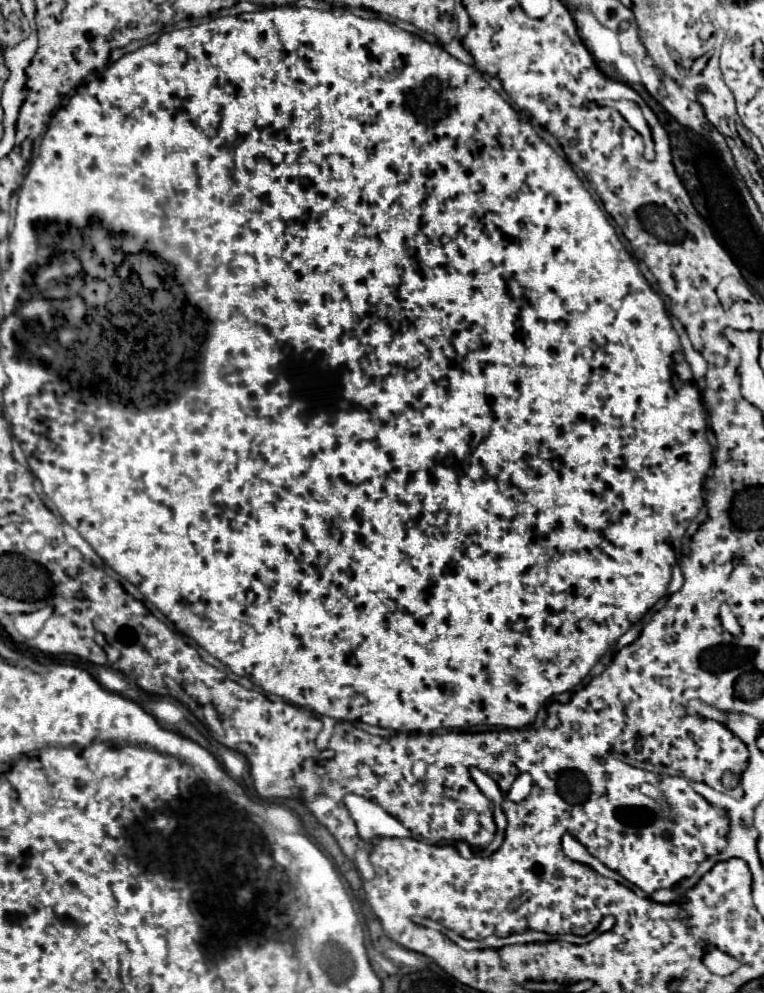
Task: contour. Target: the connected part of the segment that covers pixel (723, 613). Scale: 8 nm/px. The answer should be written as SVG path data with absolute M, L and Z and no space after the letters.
M725 603L720 606L719 619L723 627L725 627L725 630L734 635L734 637L740 637L742 635L742 630L737 619L732 614L729 606Z

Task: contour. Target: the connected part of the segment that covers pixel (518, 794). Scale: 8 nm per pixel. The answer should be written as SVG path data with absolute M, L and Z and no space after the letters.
M521 773L521 775L515 779L515 783L511 785L511 791L507 793L507 799L511 799L513 803L521 803L521 801L529 795L531 785L533 785L531 775L529 775L529 773Z

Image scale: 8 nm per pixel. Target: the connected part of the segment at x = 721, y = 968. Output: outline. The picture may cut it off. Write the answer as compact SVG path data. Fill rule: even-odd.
M711 947L711 951L703 953L703 959L705 959L705 965L717 975L729 975L741 965L735 957L719 951L717 947Z

